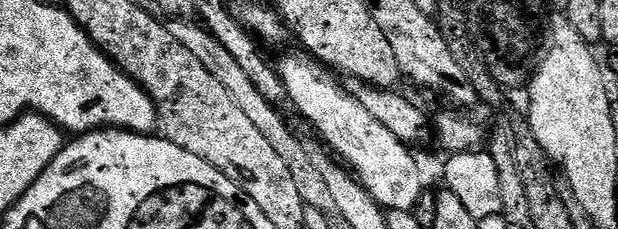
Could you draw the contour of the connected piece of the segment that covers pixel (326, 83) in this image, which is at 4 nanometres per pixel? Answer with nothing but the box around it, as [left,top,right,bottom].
[278,54,422,211]

